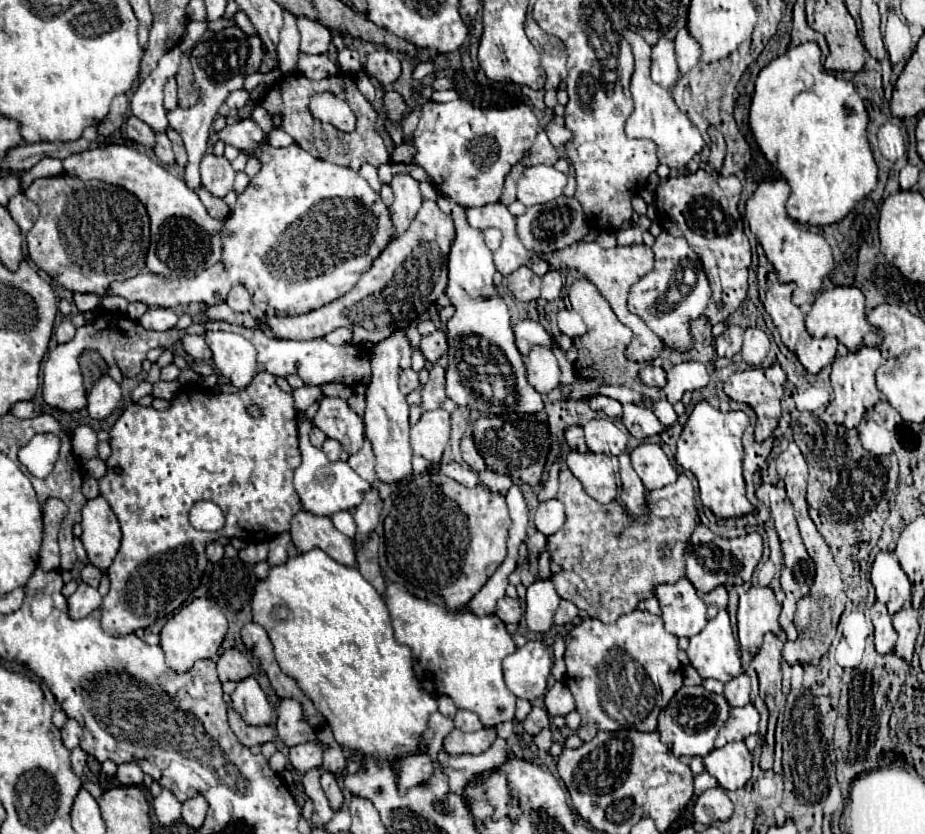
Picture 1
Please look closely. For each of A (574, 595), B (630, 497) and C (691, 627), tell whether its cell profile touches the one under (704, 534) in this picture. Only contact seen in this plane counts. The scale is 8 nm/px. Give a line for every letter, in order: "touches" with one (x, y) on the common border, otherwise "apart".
A: touches (687, 547)
B: apart
C: touches (694, 585)

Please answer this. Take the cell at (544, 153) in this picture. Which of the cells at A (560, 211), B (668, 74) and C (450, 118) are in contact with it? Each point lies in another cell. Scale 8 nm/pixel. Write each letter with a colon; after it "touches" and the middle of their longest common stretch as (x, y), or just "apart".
A: apart
B: apart
C: touches (534, 139)

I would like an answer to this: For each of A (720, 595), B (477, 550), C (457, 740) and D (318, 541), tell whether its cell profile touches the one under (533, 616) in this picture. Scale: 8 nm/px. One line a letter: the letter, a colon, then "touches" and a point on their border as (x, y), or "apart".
A: apart
B: apart
C: apart
D: apart

